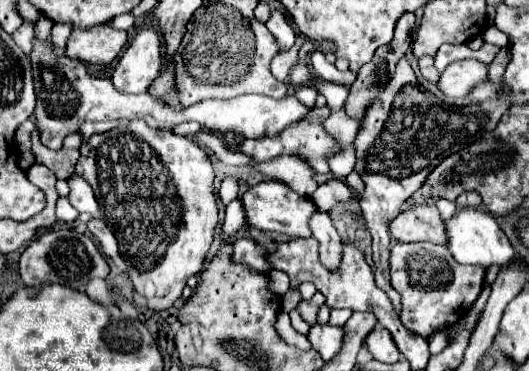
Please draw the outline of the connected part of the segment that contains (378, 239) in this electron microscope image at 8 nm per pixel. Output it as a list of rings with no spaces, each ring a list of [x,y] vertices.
[[[403,57],[397,65],[395,75],[385,85],[383,93],[367,105],[367,117],[353,141],[355,145],[355,171],[359,171],[365,181],[365,191],[361,195],[361,211],[367,229],[373,237],[373,263],[377,287],[391,297],[397,313],[401,305],[399,293],[389,281],[389,221],[397,217],[401,203],[413,195],[425,181],[425,177],[435,169],[437,161],[447,157],[447,153],[457,153],[477,141],[483,133],[493,131],[507,113],[511,105],[507,99],[499,97],[493,101],[471,101],[471,105],[449,105],[419,87],[419,81]]]

